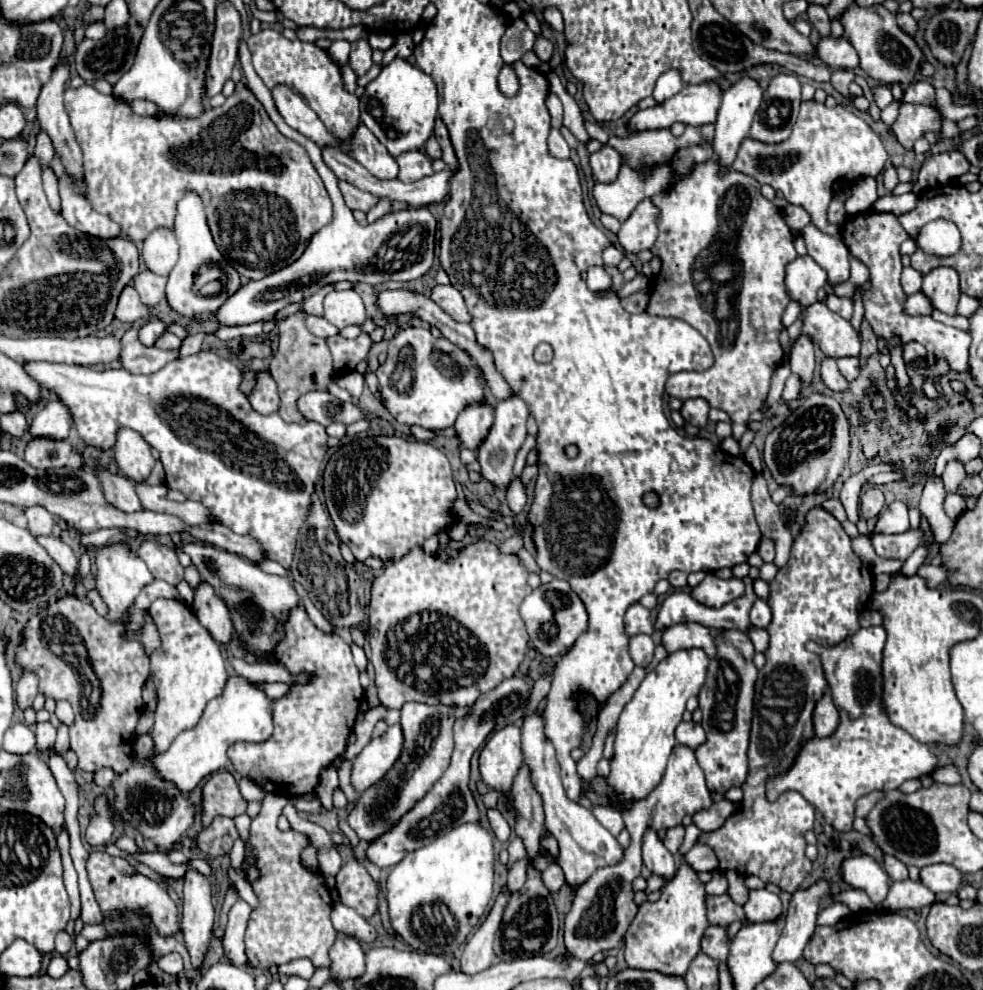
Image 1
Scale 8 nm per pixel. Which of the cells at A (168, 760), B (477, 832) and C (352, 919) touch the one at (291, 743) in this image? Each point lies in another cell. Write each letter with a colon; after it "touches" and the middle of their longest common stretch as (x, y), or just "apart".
A: touches (251, 741)
B: apart
C: apart

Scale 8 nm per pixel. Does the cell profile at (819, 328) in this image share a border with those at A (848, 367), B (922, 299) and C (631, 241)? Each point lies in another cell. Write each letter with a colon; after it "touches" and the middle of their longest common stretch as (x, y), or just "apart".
A: touches (846, 356)
B: apart
C: apart

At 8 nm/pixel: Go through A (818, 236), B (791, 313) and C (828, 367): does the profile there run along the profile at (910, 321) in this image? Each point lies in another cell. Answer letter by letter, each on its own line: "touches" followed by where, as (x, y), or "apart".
A: touches (845, 245)
B: apart
C: apart

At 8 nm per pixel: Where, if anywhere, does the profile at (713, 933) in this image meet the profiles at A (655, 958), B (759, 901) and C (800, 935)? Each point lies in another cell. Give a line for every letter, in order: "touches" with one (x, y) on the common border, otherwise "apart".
A: touches (703, 937)
B: apart
C: apart

